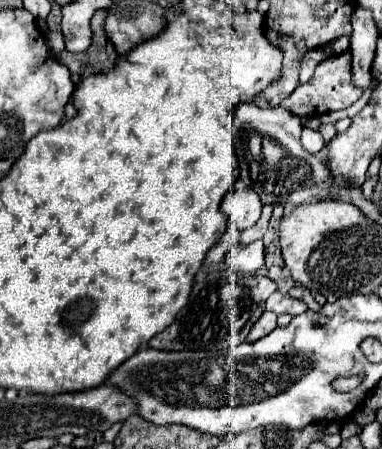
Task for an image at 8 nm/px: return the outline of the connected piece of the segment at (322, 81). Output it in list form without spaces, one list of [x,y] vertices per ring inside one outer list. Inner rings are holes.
[[[347,50],[343,54],[329,56],[327,60],[317,64],[313,78],[307,84],[299,84],[295,88],[295,92],[281,102],[281,106],[299,118],[321,116],[327,112],[349,108],[361,96],[361,90],[353,90],[353,86],[351,86],[351,54],[349,53],[350,51]]]

